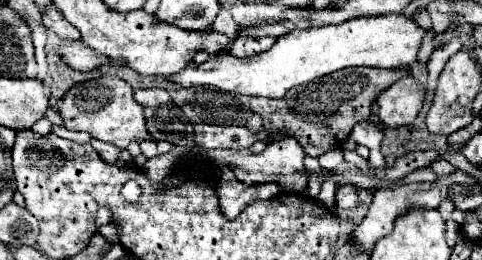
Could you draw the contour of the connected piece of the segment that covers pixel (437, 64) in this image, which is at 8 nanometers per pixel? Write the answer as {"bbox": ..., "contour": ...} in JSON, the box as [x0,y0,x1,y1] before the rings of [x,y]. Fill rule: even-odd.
{"bbox":[427,38,463,90],"contour":[[[453,38],[451,42],[443,44],[441,48],[437,48],[437,50],[431,54],[431,58],[429,58],[429,62],[427,62],[427,72],[429,72],[429,76],[427,76],[427,90],[435,90],[435,86],[437,86],[437,76],[439,76],[441,70],[445,68],[447,60],[449,60],[455,52],[459,52],[461,48],[463,48],[461,40],[459,40],[459,38]]]}

